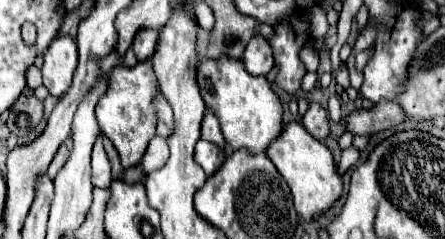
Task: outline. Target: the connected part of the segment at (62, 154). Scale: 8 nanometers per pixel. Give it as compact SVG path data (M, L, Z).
M67 138L67 140L59 146L59 150L57 150L57 154L55 154L55 158L53 158L53 162L51 162L49 170L47 170L47 176L49 176L51 180L53 180L53 178L55 178L55 174L65 166L65 162L67 162L67 158L69 158L71 148L73 148L73 140L71 140L71 138Z

